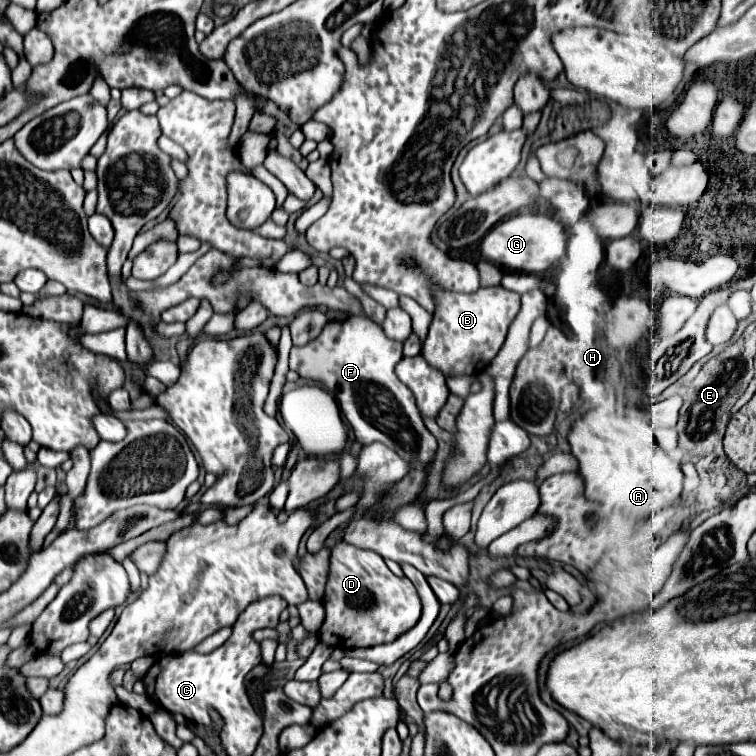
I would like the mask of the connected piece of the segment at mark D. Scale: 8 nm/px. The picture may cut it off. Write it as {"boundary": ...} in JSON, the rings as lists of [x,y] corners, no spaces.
{"boundary":[[[338,543],[330,555],[330,571],[326,581],[324,593],[324,609],[326,619],[318,631],[318,639],[328,647],[342,647],[346,639],[352,639],[352,647],[374,647],[382,643],[394,641],[398,635],[406,633],[410,627],[416,625],[422,613],[422,601],[418,597],[416,587],[406,577],[396,577],[384,563],[380,555],[368,549],[358,549],[348,543]]]}

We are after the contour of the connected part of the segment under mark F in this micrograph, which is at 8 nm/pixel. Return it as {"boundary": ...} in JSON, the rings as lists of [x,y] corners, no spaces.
{"boundary":[[[348,317],[346,321],[330,321],[324,325],[322,333],[304,347],[292,347],[290,369],[304,379],[320,381],[332,391],[350,423],[356,441],[376,439],[388,447],[394,447],[400,457],[420,465],[416,471],[408,473],[402,481],[394,485],[392,497],[384,503],[388,507],[398,507],[410,503],[418,497],[424,485],[424,467],[434,457],[436,439],[426,429],[418,407],[414,403],[412,391],[396,379],[396,363],[402,359],[402,343],[388,339],[382,327],[364,317]]]}

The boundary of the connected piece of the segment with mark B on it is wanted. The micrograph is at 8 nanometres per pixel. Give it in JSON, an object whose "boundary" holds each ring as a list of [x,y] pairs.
{"boundary":[[[502,285],[482,287],[476,293],[444,293],[438,291],[438,307],[434,311],[434,321],[428,331],[426,347],[422,347],[424,359],[438,367],[446,377],[462,373],[480,373],[498,355],[506,341],[508,327],[520,313],[520,295],[504,289]]]}

